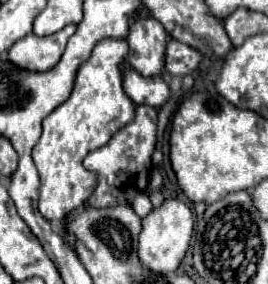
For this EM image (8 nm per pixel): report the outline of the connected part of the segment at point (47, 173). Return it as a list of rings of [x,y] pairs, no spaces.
[[[104,38],[92,56],[80,66],[70,98],[50,112],[42,122],[42,136],[32,152],[40,174],[40,212],[58,224],[68,212],[82,206],[96,188],[98,174],[82,166],[88,152],[102,148],[126,124],[134,120],[134,102],[122,88],[122,64],[128,58],[126,40]]]

